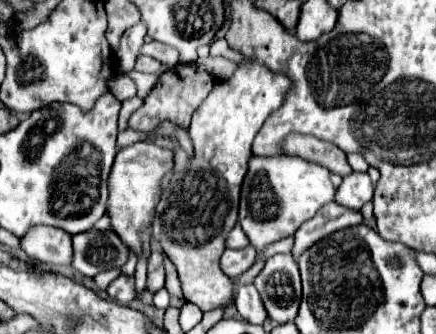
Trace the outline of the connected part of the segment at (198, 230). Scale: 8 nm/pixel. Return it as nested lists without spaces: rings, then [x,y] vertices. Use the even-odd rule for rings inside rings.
[[[224,38],[216,40],[210,46],[212,56],[224,56],[232,62],[236,62],[236,72],[222,82],[216,82],[210,90],[208,98],[196,108],[192,114],[192,122],[188,128],[188,134],[194,142],[196,158],[190,164],[190,168],[184,168],[180,172],[174,172],[174,176],[166,182],[162,190],[162,198],[156,206],[156,218],[152,224],[152,238],[162,246],[162,252],[172,260],[172,264],[178,270],[182,290],[188,302],[196,304],[202,312],[210,312],[216,308],[230,308],[234,304],[232,300],[232,280],[222,272],[220,268],[220,256],[226,250],[224,240],[226,232],[234,228],[238,220],[238,200],[240,200],[240,186],[248,172],[248,162],[252,158],[252,140],[262,128],[264,120],[278,110],[284,104],[286,94],[292,90],[292,80],[286,74],[272,72],[268,66],[260,64],[260,60],[252,60],[242,56],[238,50],[234,50]]]

